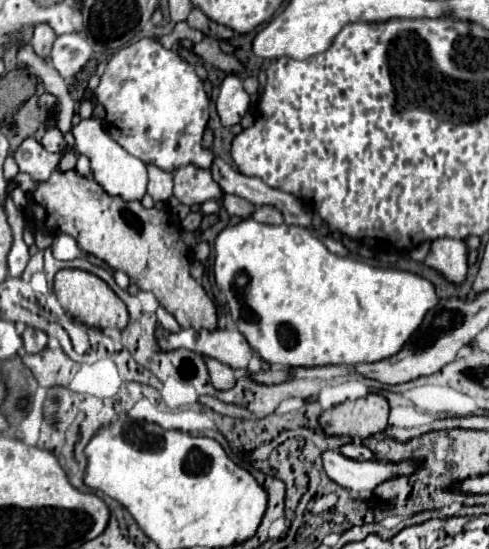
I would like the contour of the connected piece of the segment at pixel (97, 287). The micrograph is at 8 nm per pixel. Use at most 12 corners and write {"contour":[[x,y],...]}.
{"contour":[[55,274],[63,310],[91,328],[123,330],[123,300],[99,276]]}

